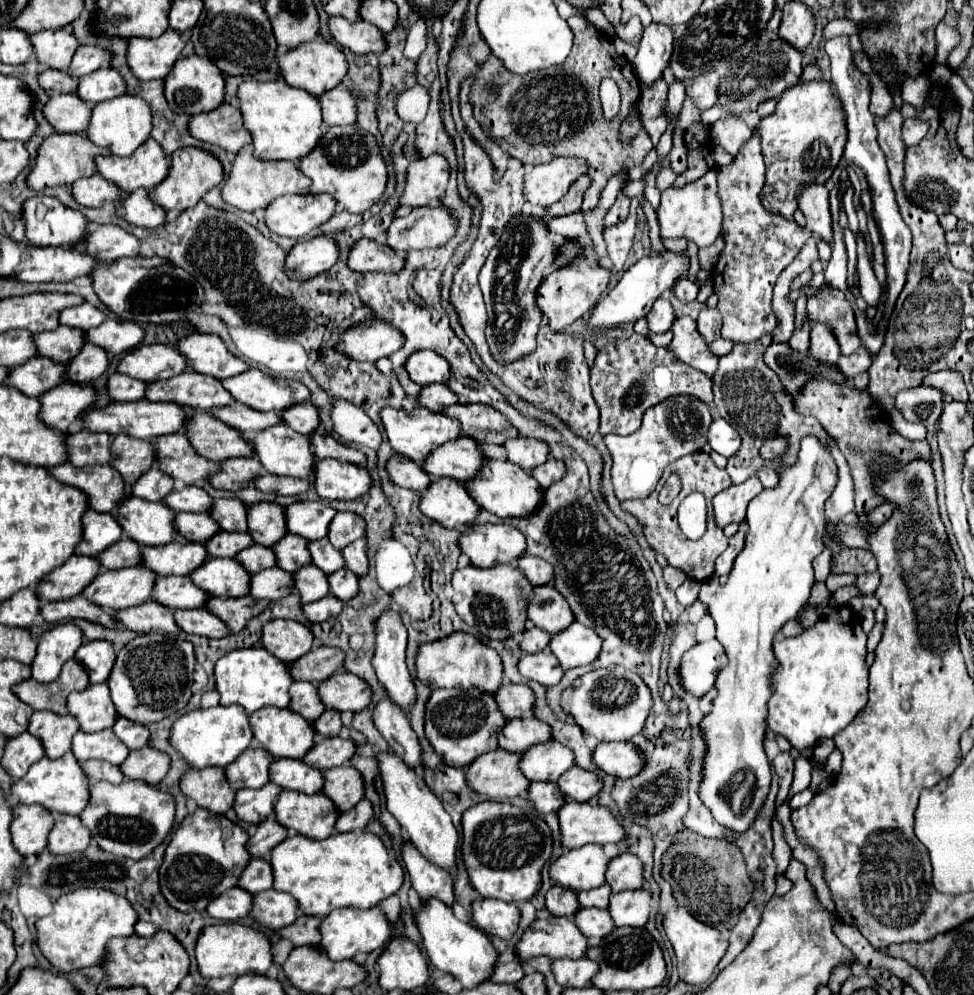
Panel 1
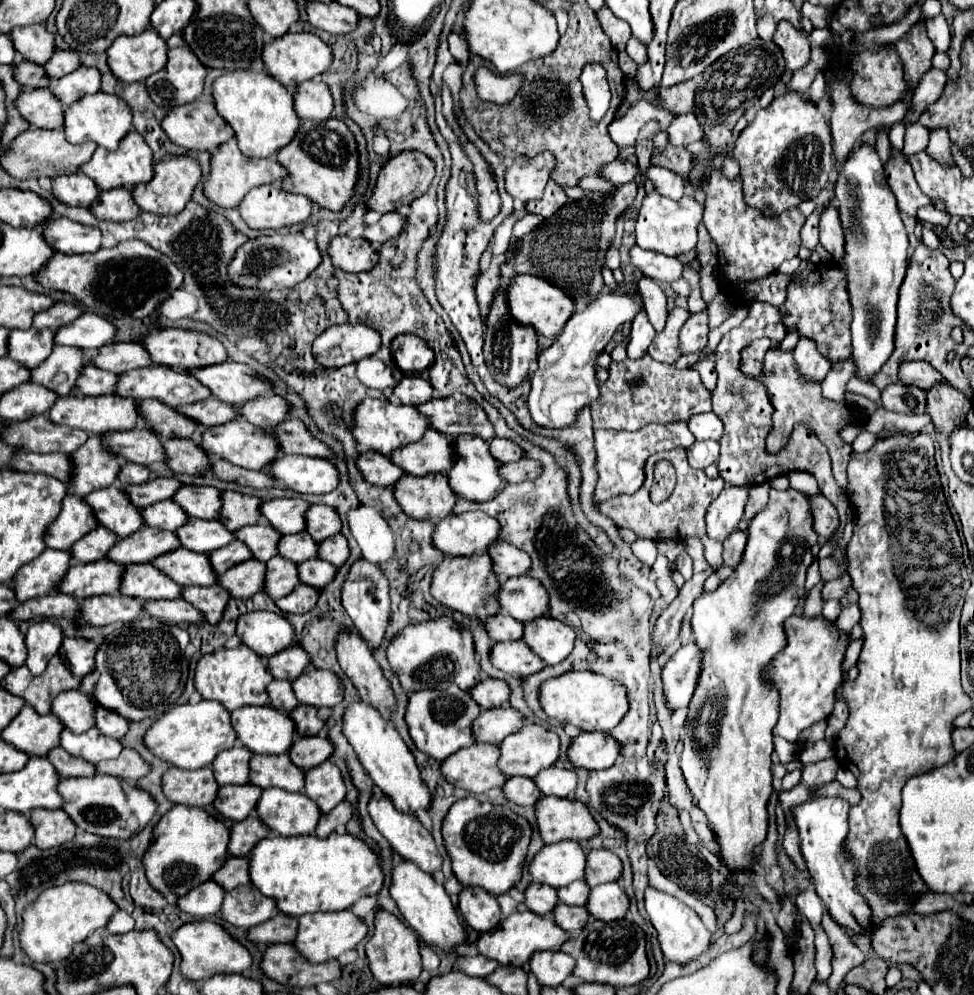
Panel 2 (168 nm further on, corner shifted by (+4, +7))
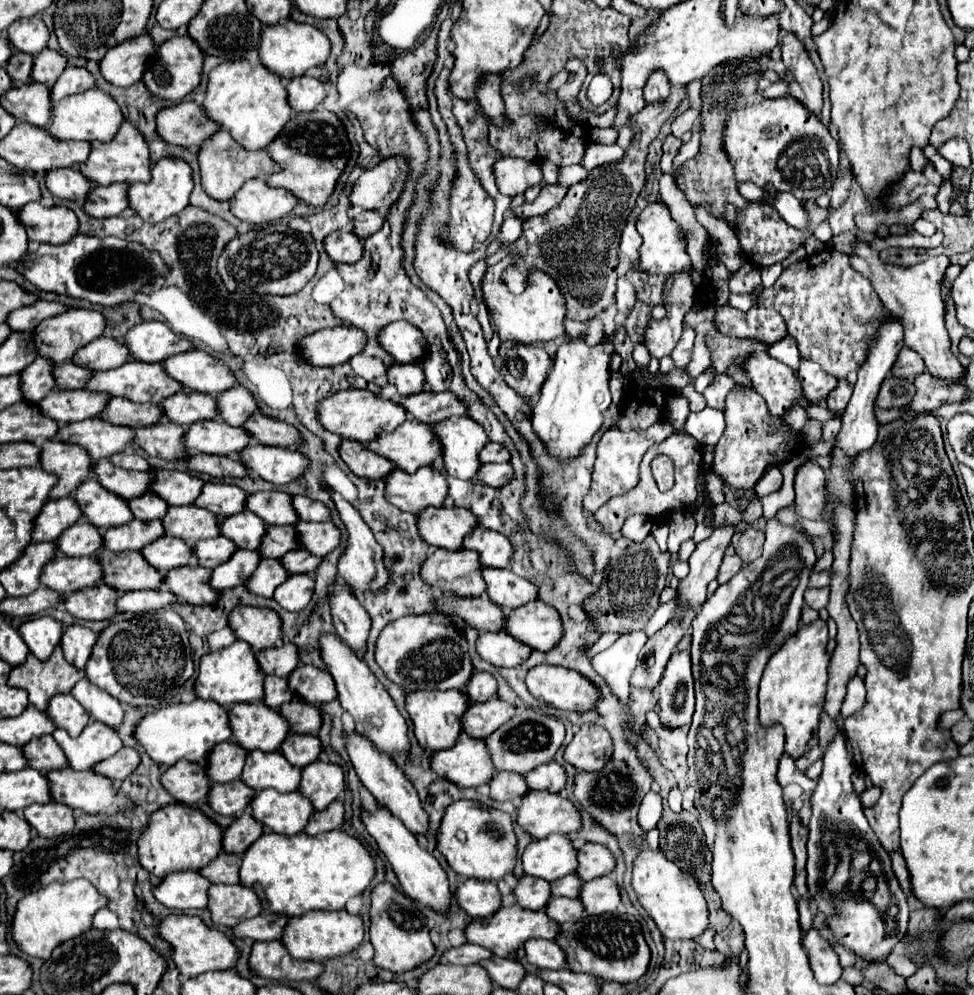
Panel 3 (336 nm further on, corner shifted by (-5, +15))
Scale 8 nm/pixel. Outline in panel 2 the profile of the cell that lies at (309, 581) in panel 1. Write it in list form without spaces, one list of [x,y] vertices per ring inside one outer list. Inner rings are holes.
[[[276,556],[274,560],[270,560],[270,564],[266,564],[266,590],[270,592],[270,596],[274,596],[274,600],[290,594],[300,582],[298,576],[298,566],[282,556]]]

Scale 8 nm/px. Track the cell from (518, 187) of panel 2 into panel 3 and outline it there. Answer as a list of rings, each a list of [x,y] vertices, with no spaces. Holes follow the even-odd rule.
[[[501,158],[493,164],[495,182],[501,194],[505,196],[517,196],[523,194],[527,188],[539,184],[543,180],[543,174],[535,162],[523,160],[523,158]]]

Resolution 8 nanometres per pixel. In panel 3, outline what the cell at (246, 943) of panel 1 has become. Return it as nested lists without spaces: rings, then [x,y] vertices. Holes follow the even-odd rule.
[[[171,914],[165,916],[157,926],[159,936],[171,944],[171,958],[183,976],[199,976],[209,970],[229,970],[235,966],[239,958],[239,950],[231,944],[231,940],[215,928],[209,928],[197,916]]]

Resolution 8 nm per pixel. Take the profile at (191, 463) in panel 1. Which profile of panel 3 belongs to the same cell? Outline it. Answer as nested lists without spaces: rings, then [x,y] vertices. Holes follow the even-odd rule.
[[[99,418],[63,424],[55,434],[55,440],[77,444],[87,450],[93,460],[101,460],[121,452],[133,440],[133,432],[125,426],[115,426]]]

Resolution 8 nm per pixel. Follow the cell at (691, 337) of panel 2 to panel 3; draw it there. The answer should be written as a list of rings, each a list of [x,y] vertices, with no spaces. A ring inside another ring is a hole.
[[[685,328],[679,344],[675,346],[675,352],[671,352],[671,358],[677,368],[685,368],[691,360],[691,350],[693,350],[693,340],[695,340],[695,330]]]

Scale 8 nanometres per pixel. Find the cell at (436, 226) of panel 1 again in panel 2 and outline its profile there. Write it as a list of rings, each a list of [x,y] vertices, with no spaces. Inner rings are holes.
[[[394,210],[394,212],[384,214],[378,224],[368,226],[366,232],[364,232],[364,238],[370,240],[370,244],[374,244],[374,248],[380,248],[384,242],[402,234],[406,226],[408,226],[408,218]]]

